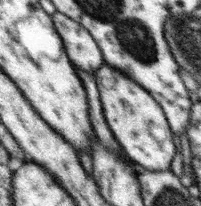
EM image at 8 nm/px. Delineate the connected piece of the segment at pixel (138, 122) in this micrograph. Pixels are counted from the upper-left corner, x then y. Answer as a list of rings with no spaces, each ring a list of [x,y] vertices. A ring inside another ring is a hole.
[[[104,65],[104,67],[94,73],[94,76],[100,95],[103,116],[127,158],[131,159],[134,164],[137,164],[139,169],[152,170],[153,172],[161,172],[172,166],[171,162],[174,162],[173,156],[175,156],[175,152],[178,152],[178,150],[177,146],[173,144],[171,126],[167,126],[164,110],[161,109],[156,98],[153,98],[152,94],[143,86],[133,81],[133,78],[129,78],[124,73],[121,73],[120,69],[113,69],[113,66]]]

